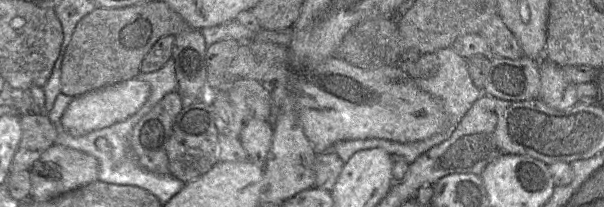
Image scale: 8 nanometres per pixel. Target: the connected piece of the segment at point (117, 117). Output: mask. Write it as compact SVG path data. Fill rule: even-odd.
M133 78L74 97L61 117L59 128L73 137L81 137L92 131L109 127L135 114L149 95L149 84Z

